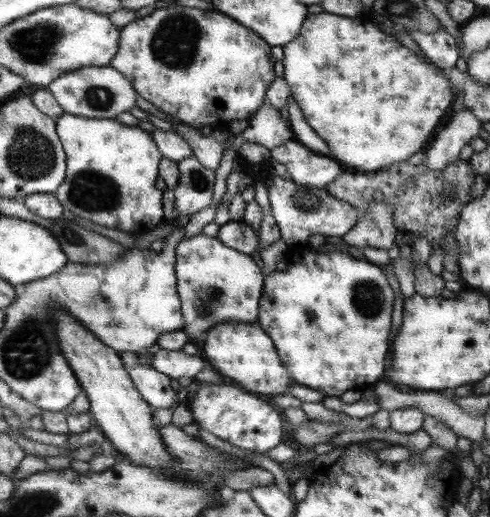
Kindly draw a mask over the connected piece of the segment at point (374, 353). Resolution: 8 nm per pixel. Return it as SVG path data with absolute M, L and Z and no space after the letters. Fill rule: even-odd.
M343 251L313 253L303 262L288 260L284 269L277 269L265 276L265 287L259 311L259 326L274 340L282 363L285 364L294 383L341 398L349 391L361 391L361 385L371 385L379 381L385 373L385 355L389 351L391 337L391 311L393 311L393 291L385 273L361 261L361 255Z

